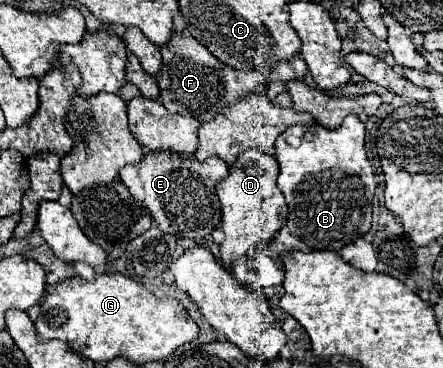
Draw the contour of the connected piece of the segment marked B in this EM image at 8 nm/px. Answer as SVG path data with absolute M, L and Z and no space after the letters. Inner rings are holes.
M347 116L337 130L325 130L319 124L287 128L275 142L275 158L279 162L277 186L289 206L287 228L293 236L313 250L339 252L343 246L363 238L369 232L375 180L373 168L365 154L365 126L357 116Z

